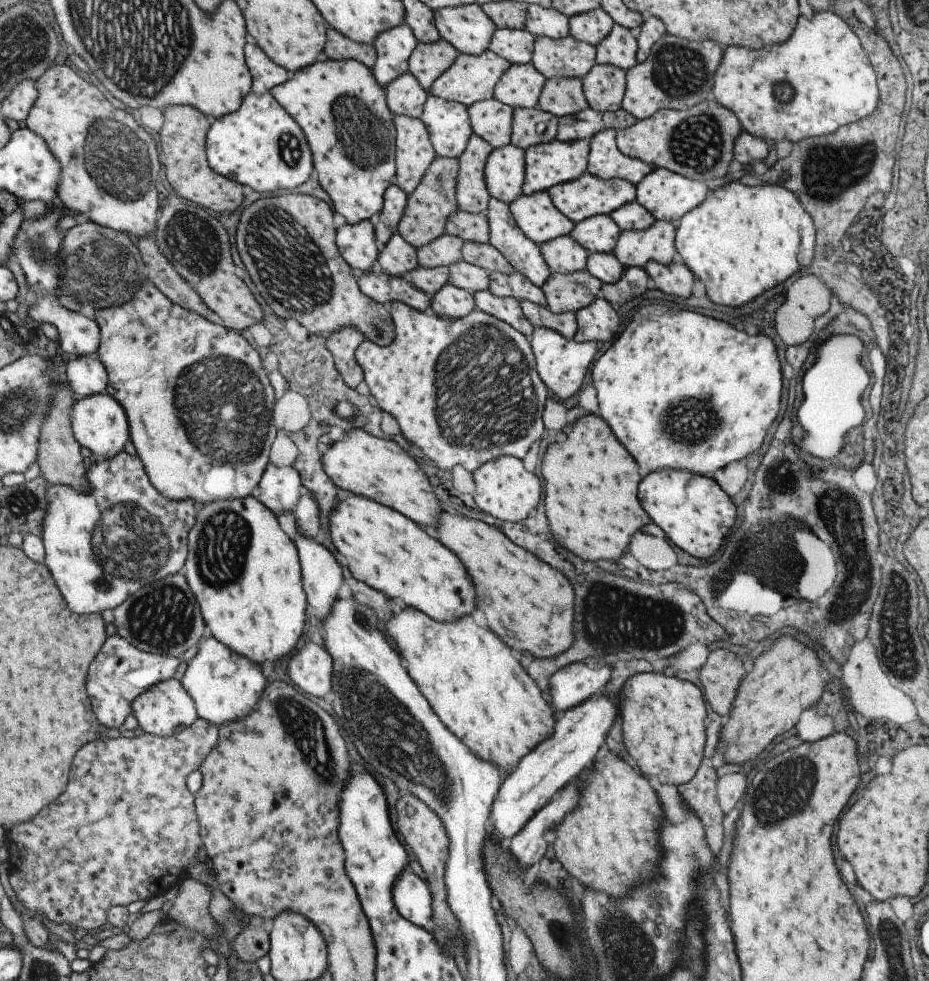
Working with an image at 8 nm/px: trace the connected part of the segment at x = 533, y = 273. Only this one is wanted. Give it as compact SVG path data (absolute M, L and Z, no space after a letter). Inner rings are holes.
M490 197L484 213L487 216L489 224L489 243L495 246L506 257L506 260L510 262L514 271L523 274L536 286L541 287L552 272L542 256L540 245L530 240L522 230L518 228L509 205L504 201Z

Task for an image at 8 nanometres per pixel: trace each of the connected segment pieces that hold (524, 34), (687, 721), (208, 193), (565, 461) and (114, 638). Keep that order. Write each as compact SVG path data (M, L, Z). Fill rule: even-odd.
M497 28L492 35L489 49L511 64L530 63L535 37L528 29Z
M651 672L636 674L628 679L618 694L624 746L637 762L642 775L649 779L654 777L662 784L690 782L702 762L706 744L706 706L700 688L676 676L666 677L662 672Z
M166 106L163 115L164 123L156 138L159 150L162 150L166 178L172 188L180 196L204 206L210 212L234 212L242 204L243 186L210 168L205 140L211 118L194 106Z
M586 414L572 426L572 432L564 442L548 446L544 454L542 474L546 480L544 504L548 522L552 526L552 534L560 546L568 548L570 552L574 552L584 560L600 560L600 558L618 560L626 550L632 534L650 522L648 514L642 510L640 500L636 496L640 482L638 464L628 454L628 450L618 442L608 424L598 416Z
M118 634L109 636L98 656L92 660L86 678L86 692L90 696L92 710L98 722L108 728L120 728L133 710L134 699L151 686L174 678L180 662L179 657L138 650Z

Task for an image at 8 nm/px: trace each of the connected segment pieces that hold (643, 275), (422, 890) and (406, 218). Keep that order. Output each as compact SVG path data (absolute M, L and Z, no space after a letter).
M628 267L618 282L603 283L603 297L612 304L624 304L648 288L649 274L642 267Z
M409 866L394 881L391 895L402 918L423 929L430 926L432 897L429 886Z
M436 157L428 167L420 184L407 195L405 211L401 216L398 233L415 249L445 233L445 226L450 214L457 209L456 183L459 171L459 159L454 157Z

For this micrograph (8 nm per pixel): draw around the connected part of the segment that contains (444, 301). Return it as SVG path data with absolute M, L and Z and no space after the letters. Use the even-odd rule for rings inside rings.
M450 282L431 296L429 311L439 316L464 318L476 308L473 294Z

